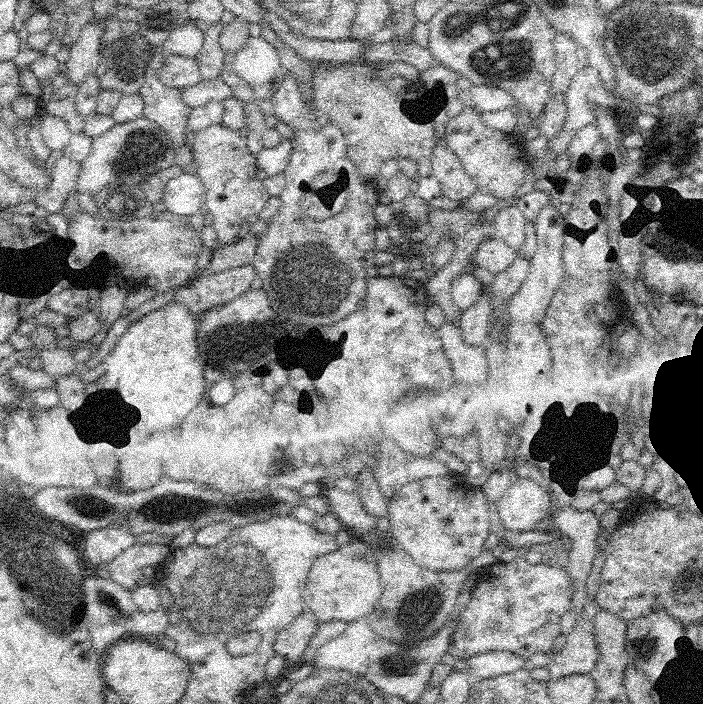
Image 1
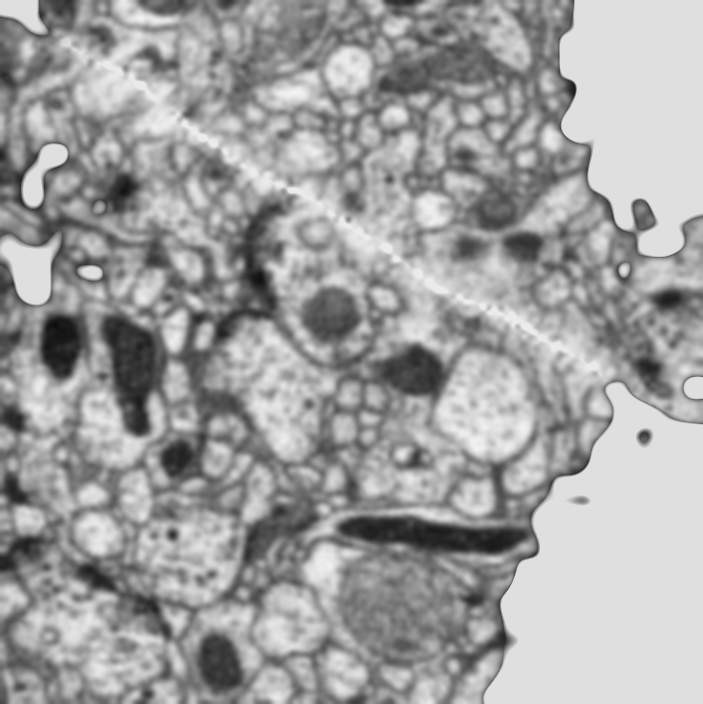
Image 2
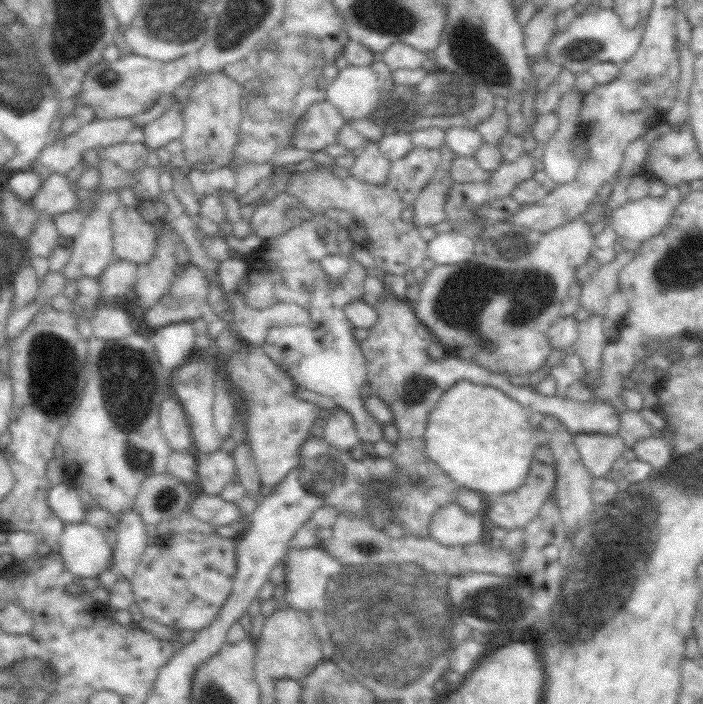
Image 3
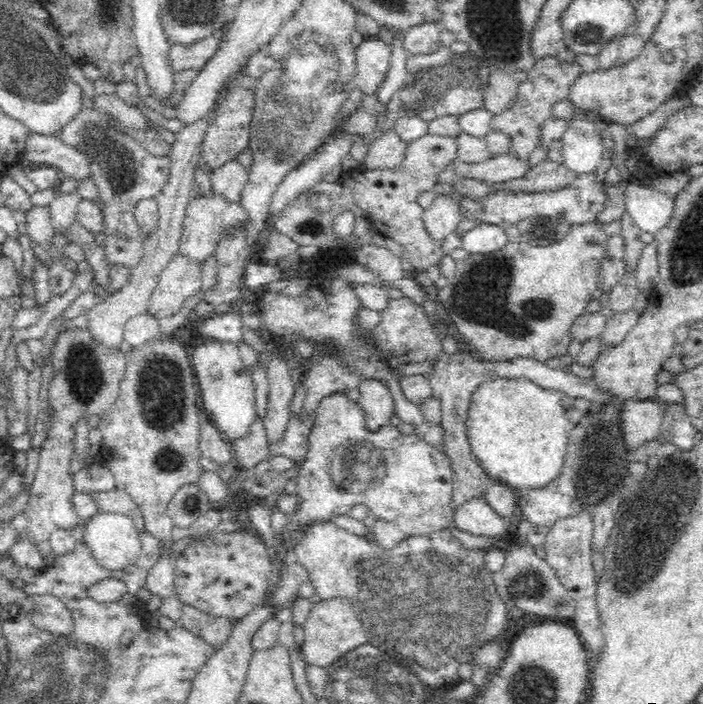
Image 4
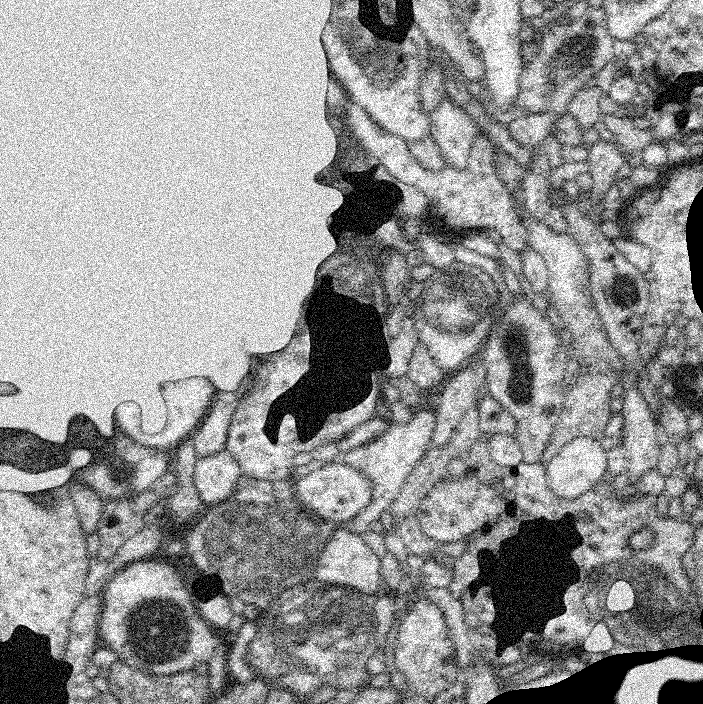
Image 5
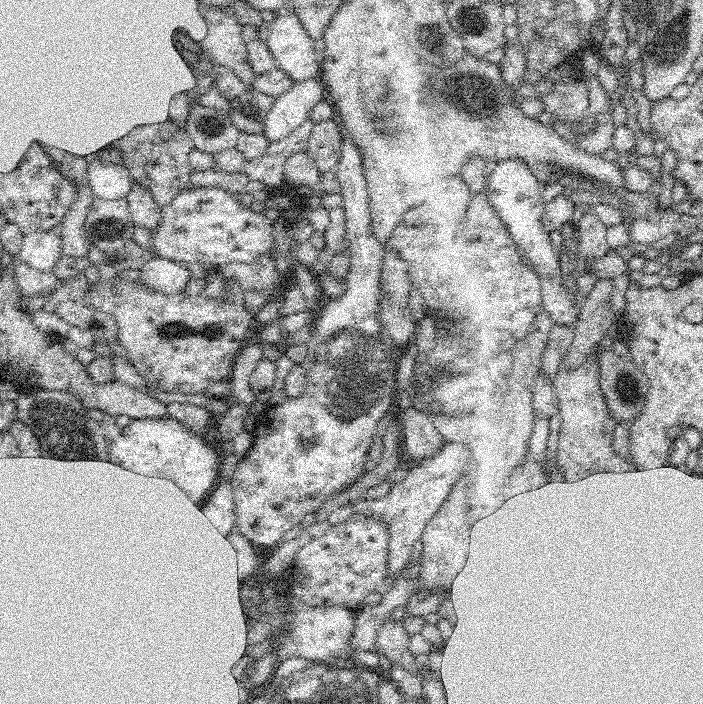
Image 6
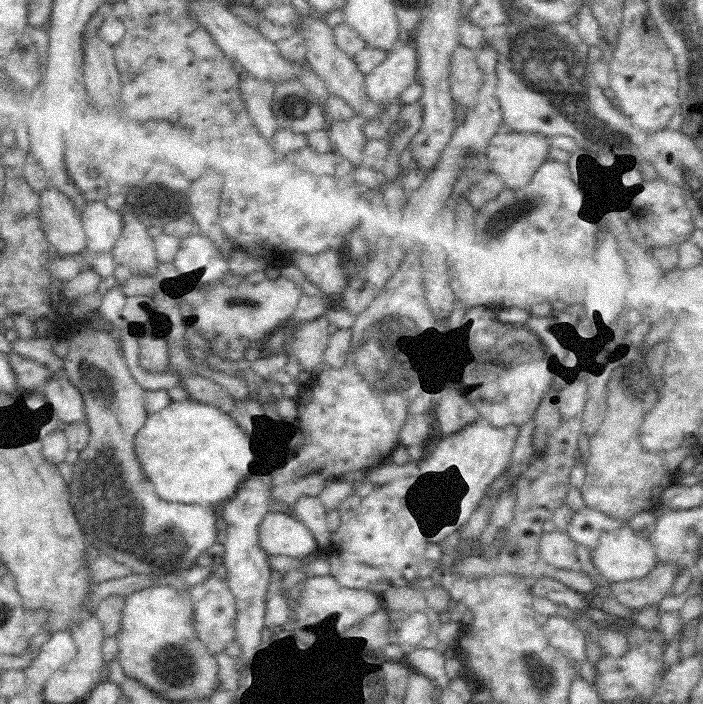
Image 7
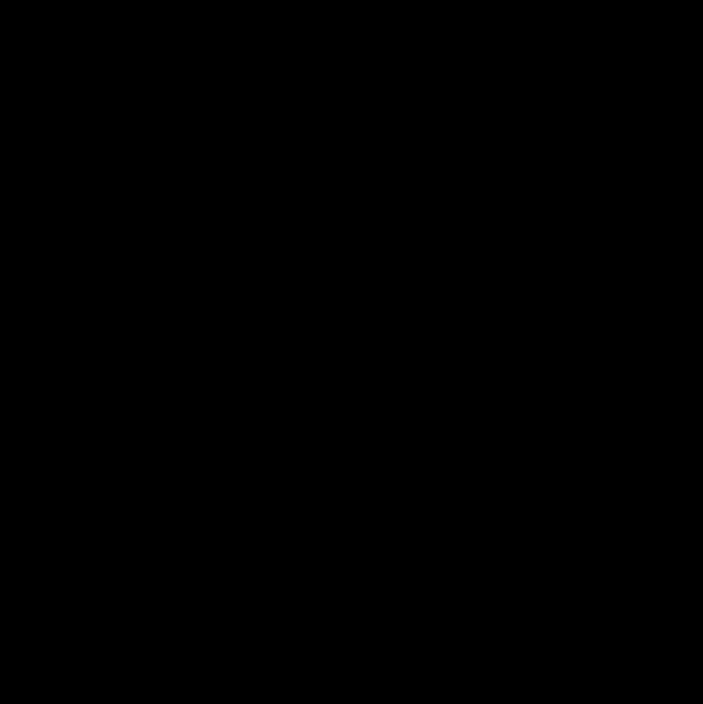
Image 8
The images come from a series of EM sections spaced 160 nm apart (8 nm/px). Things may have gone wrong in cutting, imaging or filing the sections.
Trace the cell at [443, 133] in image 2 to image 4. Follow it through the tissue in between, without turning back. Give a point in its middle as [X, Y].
[446, 214]

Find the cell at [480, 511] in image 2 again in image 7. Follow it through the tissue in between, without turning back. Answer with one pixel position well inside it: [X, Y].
[280, 535]

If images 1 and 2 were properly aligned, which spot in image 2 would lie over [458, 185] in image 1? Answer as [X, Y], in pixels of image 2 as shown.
[174, 225]

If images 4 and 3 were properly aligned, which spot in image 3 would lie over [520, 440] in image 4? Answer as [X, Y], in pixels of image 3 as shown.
[487, 453]

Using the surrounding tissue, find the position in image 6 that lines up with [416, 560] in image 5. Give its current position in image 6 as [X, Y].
[414, 640]

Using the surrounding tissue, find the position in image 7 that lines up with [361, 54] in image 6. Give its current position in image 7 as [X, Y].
[440, 44]

